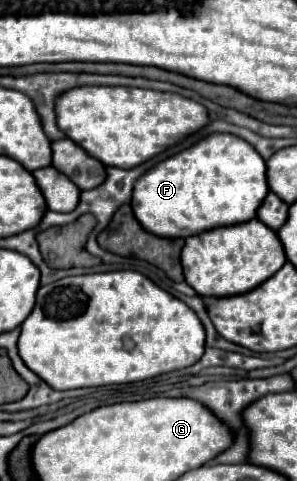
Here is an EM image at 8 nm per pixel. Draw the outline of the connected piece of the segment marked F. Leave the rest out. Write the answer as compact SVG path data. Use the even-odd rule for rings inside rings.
M211 134L147 170L135 184L131 208L141 226L161 238L189 238L213 228L243 224L257 216L257 210L269 192L265 170L265 160L249 142L233 134Z

